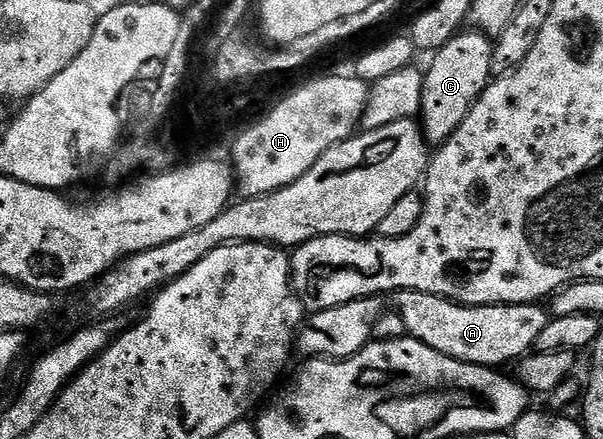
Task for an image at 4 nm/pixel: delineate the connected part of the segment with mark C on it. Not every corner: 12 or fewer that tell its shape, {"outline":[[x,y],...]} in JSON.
{"outline":[[463,30],[425,69],[420,127],[441,146],[492,79],[491,37]]}

